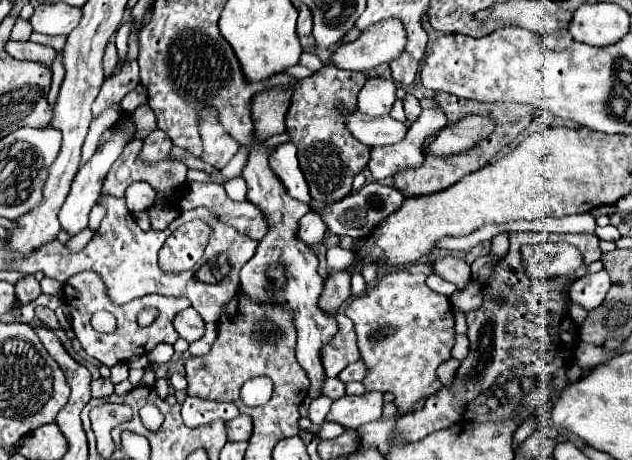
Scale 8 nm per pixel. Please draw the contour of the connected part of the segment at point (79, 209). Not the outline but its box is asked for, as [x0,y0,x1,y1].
[60,113,136,235]

